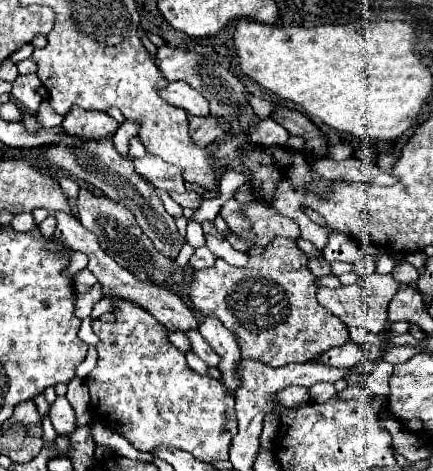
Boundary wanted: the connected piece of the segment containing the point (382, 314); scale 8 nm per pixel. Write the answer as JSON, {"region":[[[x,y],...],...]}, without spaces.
{"region":[[[374,273],[374,275],[362,277],[354,285],[340,285],[336,289],[320,287],[316,297],[318,297],[318,303],[322,307],[326,307],[332,315],[340,317],[340,321],[344,321],[348,327],[358,327],[358,329],[364,329],[368,333],[380,333],[386,327],[388,303],[392,301],[392,297],[396,295],[398,289],[400,289],[400,283],[394,281],[392,275]]]}

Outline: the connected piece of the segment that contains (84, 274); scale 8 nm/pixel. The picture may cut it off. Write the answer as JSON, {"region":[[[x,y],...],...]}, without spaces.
{"region":[[[84,269],[84,271],[80,271],[80,273],[76,275],[74,287],[76,287],[76,291],[78,291],[78,293],[88,293],[96,283],[98,283],[98,281],[96,281],[96,277],[94,277],[88,269]]]}

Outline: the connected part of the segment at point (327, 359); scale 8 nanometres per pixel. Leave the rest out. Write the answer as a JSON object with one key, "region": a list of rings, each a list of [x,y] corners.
{"region":[[[346,343],[340,347],[332,347],[328,351],[324,351],[322,355],[316,355],[314,359],[310,359],[312,363],[320,363],[326,367],[340,367],[340,369],[348,369],[356,363],[360,363],[366,357],[366,351],[360,349],[358,345]]]}

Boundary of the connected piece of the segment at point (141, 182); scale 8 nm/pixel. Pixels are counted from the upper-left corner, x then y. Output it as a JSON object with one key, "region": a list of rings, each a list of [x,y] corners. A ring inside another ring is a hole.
{"region":[[[62,131],[58,143],[44,145],[44,147],[40,147],[40,151],[52,165],[68,171],[74,179],[82,179],[82,181],[98,187],[106,197],[128,207],[134,213],[142,231],[152,239],[152,243],[156,245],[158,251],[162,251],[164,255],[168,255],[172,259],[178,255],[178,251],[184,245],[184,239],[178,235],[174,217],[166,213],[162,199],[156,193],[156,187],[150,181],[146,181],[142,175],[136,173],[134,159],[130,155],[122,155],[120,151],[116,151],[112,135],[108,135],[104,139],[84,139],[84,137],[76,137],[76,135]]]}

